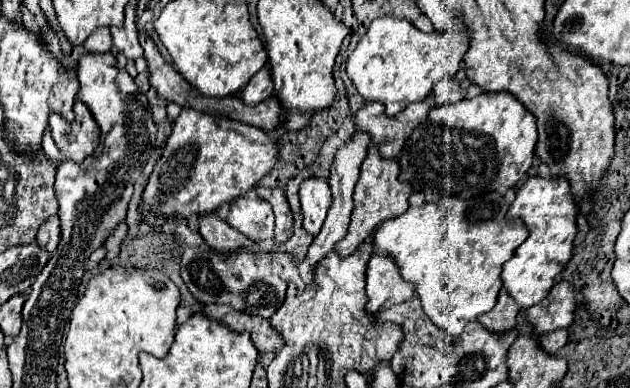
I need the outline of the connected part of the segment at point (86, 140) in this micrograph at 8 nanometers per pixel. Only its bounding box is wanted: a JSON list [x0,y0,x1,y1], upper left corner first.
[50,101,100,161]

